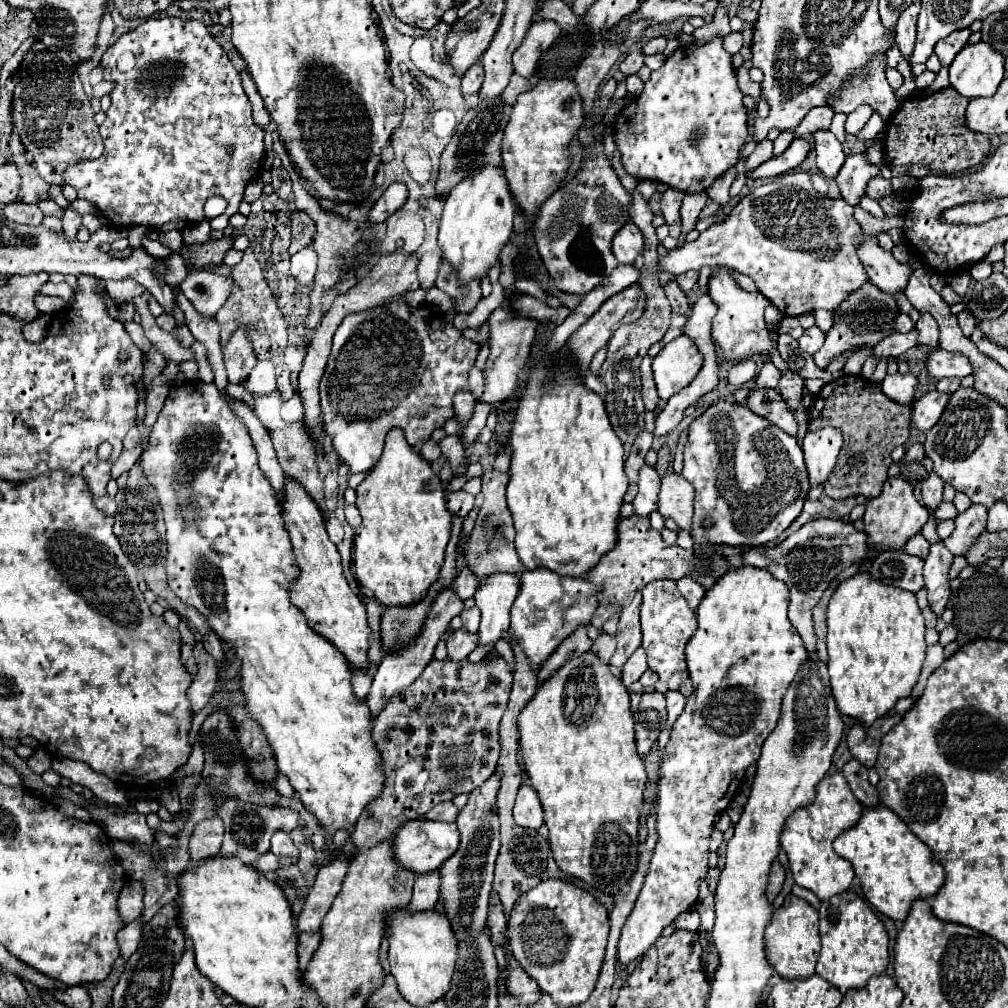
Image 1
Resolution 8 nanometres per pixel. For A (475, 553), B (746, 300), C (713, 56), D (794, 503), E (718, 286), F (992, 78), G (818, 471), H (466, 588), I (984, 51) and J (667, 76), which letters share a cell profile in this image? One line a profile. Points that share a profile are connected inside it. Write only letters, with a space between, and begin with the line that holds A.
A
B E
C J
D
F I
G
H

